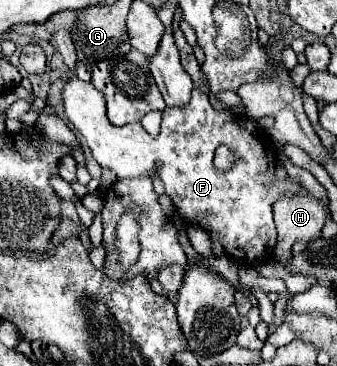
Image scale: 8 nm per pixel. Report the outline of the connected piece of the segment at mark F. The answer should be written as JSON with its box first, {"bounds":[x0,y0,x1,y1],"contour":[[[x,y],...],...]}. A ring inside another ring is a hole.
{"bounds":[62,77,304,265],"contour":[[[72,77],[64,85],[62,101],[64,101],[64,111],[66,111],[68,121],[86,139],[94,159],[100,165],[104,165],[104,167],[108,165],[110,169],[116,171],[118,177],[140,177],[140,175],[152,177],[154,167],[158,167],[158,177],[162,179],[162,183],[166,187],[166,195],[172,199],[176,209],[190,223],[194,223],[202,229],[216,231],[224,251],[230,257],[238,259],[242,265],[254,265],[258,261],[264,261],[262,257],[274,249],[274,245],[276,245],[276,223],[272,219],[272,203],[284,193],[298,193],[298,191],[304,191],[304,189],[296,181],[292,181],[290,177],[284,179],[284,181],[274,177],[274,145],[272,145],[272,139],[266,135],[264,129],[260,129],[258,125],[250,123],[244,117],[236,117],[236,115],[224,113],[224,111],[214,111],[210,101],[208,101],[208,95],[202,93],[200,89],[196,89],[196,87],[192,91],[192,97],[190,97],[188,105],[164,109],[162,129],[160,129],[156,139],[150,139],[150,135],[142,129],[140,123],[130,123],[126,127],[110,125],[108,117],[106,117],[104,95],[98,93],[98,89],[94,89],[92,83],[80,81],[78,77]],[[222,143],[228,145],[238,155],[238,161],[226,173],[218,173],[214,169],[214,163],[212,163],[214,151]]]}

